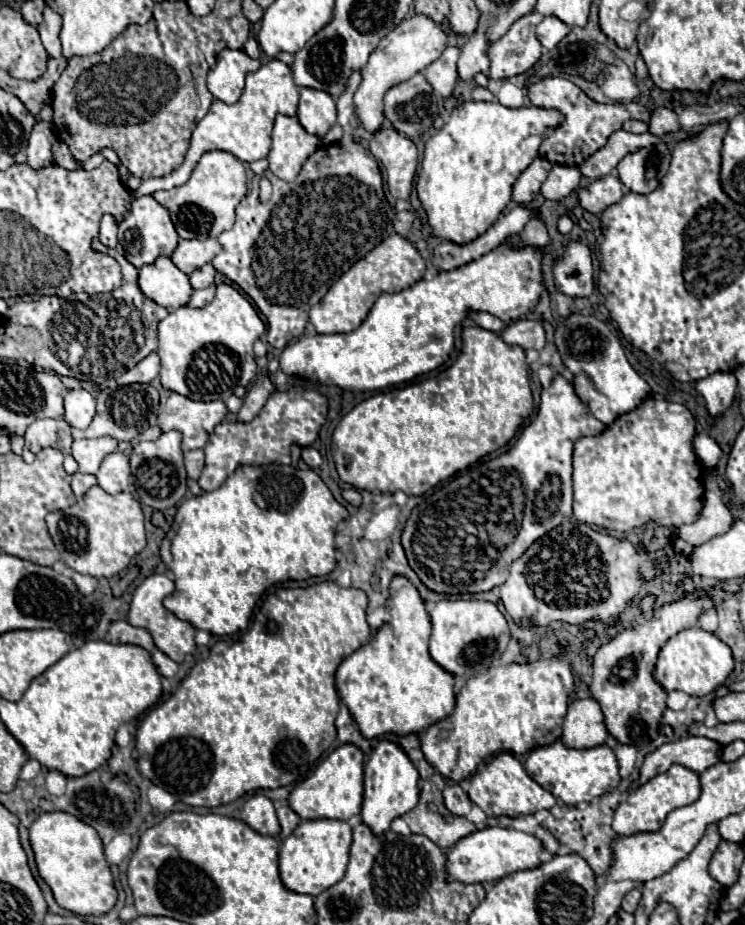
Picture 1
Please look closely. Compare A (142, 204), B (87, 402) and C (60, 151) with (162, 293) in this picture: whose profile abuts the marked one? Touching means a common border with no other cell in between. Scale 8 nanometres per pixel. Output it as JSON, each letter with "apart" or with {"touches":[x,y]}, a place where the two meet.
{"A":{"touches":[154,260]},"B":"apart","C":"apart"}

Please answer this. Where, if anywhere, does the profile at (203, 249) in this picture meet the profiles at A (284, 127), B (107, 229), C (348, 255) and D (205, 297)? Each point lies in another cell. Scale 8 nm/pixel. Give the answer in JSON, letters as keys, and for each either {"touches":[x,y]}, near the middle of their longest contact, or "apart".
{"A":"apart","B":"apart","C":{"touches":[219,251]},"D":"apart"}

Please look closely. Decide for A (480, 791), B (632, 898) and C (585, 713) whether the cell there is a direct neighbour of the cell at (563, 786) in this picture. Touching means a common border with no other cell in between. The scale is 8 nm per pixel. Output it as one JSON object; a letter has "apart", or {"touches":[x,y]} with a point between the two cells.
{"A":{"touches":[539,783]},"B":"apart","C":{"touches":[580,748]}}

